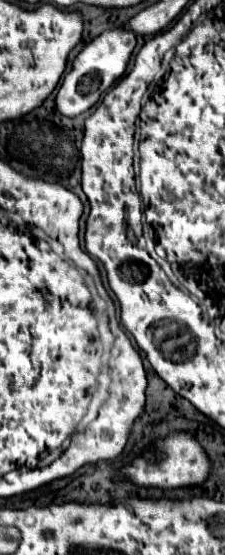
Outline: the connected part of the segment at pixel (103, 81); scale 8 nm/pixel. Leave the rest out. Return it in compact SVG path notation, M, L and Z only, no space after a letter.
M124 28L106 30L90 44L86 44L86 48L74 58L72 70L64 76L62 86L56 94L58 112L70 118L88 112L114 86L114 82L122 78L134 46L136 46L136 36Z

